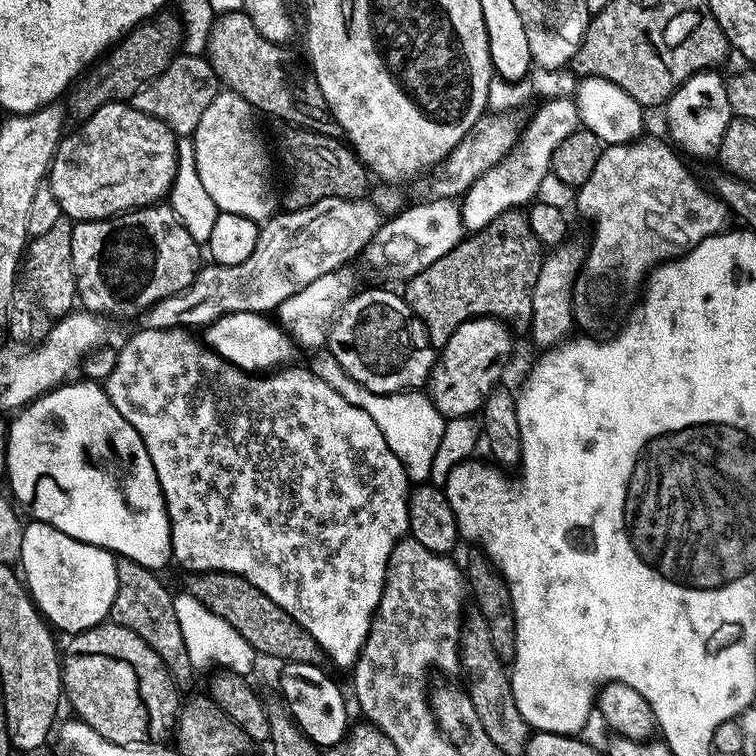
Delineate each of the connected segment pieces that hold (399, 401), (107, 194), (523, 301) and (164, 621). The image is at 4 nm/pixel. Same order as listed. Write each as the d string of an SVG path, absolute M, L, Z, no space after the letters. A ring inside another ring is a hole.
M316 350L311 353L311 356L310 367L313 374L322 378L322 382L334 386L334 390L338 390L338 394L342 394L346 402L366 410L366 414L370 414L370 418L374 418L374 422L382 430L386 442L394 450L394 454L403 464L409 477L416 482L427 481L431 474L432 459L439 448L446 423L445 417L440 415L427 395L420 390L405 390L391 394L371 392L362 387L354 378L350 378L346 370L342 370L342 366L334 358L332 352Z
M117 102L102 106L77 128L80 129L69 140L68 137L61 139L46 177L47 187L51 188L54 198L58 198L60 211L67 219L73 222L109 220L121 212L161 203L171 193L172 183L176 181L178 137L166 121L131 103Z
M511 210L494 218L487 228L465 235L444 257L408 280L408 289L403 289L402 295L426 326L437 350L467 320L491 318L507 322L513 329L527 329L532 322L532 291L536 289L544 258L527 215Z
M117 559L118 590L110 615L111 623L122 626L134 634L142 634L150 650L162 652L166 656L166 644L180 644L186 639L182 634L178 608L172 605L172 596L168 588L159 580L151 568L142 566L133 560ZM138 570L138 586L134 586L134 572Z

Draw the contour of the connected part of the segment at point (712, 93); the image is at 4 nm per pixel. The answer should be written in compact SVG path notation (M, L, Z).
M709 70L699 72L697 76L691 76L666 102L666 109L668 108L668 132L673 136L671 139L675 141L677 145L680 143L692 156L715 157L722 146L722 138L726 134L726 126L734 118L732 107L726 98L725 77L723 75L720 77L718 73L719 71Z

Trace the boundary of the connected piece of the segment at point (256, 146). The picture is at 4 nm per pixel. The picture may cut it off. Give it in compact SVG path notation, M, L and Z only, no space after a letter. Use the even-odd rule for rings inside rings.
M217 91L202 118L198 118L198 126L190 137L190 154L196 162L202 186L206 186L206 194L214 198L220 212L242 214L264 222L273 215L274 209L268 197L268 152L256 133L255 118L246 98L236 92Z

